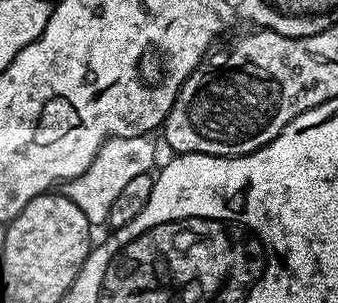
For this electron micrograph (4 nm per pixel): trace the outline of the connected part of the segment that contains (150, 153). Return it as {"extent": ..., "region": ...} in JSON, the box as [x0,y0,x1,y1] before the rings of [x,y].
{"extent":[63,134,157,223],"region":[[[136,134],[122,138],[108,138],[100,154],[97,154],[91,168],[77,178],[71,178],[64,183],[63,193],[83,208],[90,223],[104,223],[108,219],[119,194],[135,176],[143,176],[154,169],[153,161],[157,158],[157,146],[149,134]]]}

